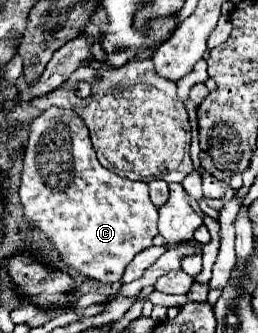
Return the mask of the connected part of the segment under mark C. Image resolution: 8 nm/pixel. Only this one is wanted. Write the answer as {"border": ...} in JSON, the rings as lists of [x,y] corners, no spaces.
{"border":[[[50,107],[28,123],[28,131],[30,135],[24,151],[22,183],[18,189],[26,221],[52,241],[54,251],[58,251],[60,269],[74,269],[100,283],[120,281],[134,255],[150,247],[152,239],[158,235],[158,209],[150,201],[148,185],[104,169],[96,159],[88,127],[72,109]]]}

